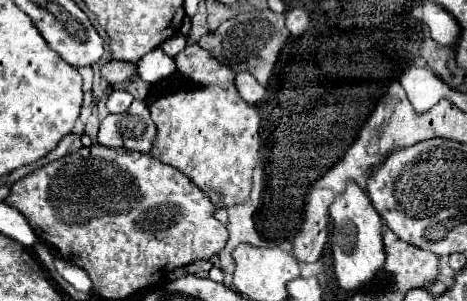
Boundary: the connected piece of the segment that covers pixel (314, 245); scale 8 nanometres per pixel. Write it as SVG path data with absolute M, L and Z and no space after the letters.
M314 188L308 194L302 230L294 236L292 250L298 262L316 262L328 242L328 208L336 194L330 188Z

